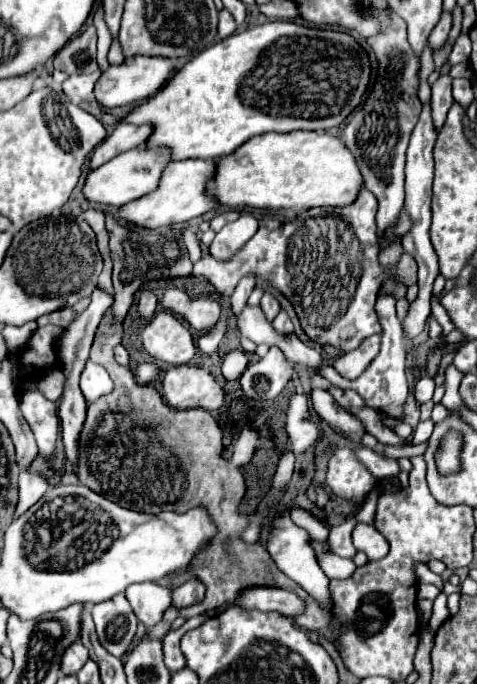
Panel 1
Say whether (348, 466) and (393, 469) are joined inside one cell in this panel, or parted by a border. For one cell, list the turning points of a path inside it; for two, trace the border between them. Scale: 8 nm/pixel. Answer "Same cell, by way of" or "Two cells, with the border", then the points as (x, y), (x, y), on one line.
Two cells, with the border (354, 448), (356, 459), (361, 464), (363, 464), (363, 466), (365, 466), (365, 468), (367, 468), (367, 470), (375, 478), (378, 478), (380, 482)

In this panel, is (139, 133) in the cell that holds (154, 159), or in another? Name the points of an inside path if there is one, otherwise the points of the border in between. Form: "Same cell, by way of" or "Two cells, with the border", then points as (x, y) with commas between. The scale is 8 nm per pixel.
Two cells, with the border (91, 170), (98, 168), (101, 164), (105, 164), (105, 162), (110, 162), (115, 156), (127, 150), (142, 147)

